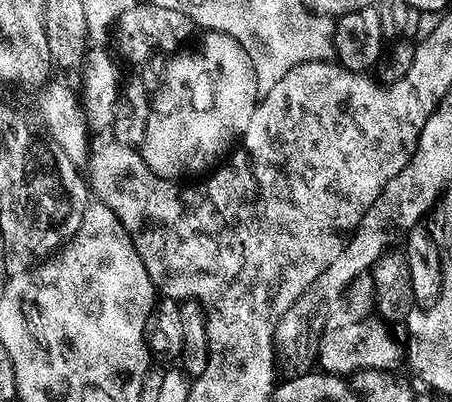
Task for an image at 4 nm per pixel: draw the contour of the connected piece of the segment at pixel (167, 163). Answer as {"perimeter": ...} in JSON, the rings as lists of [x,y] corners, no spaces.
{"perimeter":[[[207,31],[202,36],[203,42],[192,53],[179,51],[166,58],[163,78],[149,97],[144,139],[138,151],[149,171],[166,181],[195,179],[198,173],[214,170],[249,127],[261,96],[241,43],[224,33]]]}

